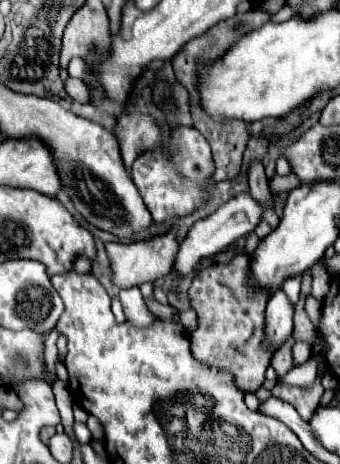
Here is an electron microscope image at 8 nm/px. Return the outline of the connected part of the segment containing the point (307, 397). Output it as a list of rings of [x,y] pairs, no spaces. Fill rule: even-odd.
[[[317,380],[311,388],[291,388],[287,384],[277,384],[271,394],[275,394],[277,398],[289,402],[303,420],[309,420],[309,416],[313,414],[313,408],[319,406],[319,400],[323,396],[323,386],[321,380]]]

